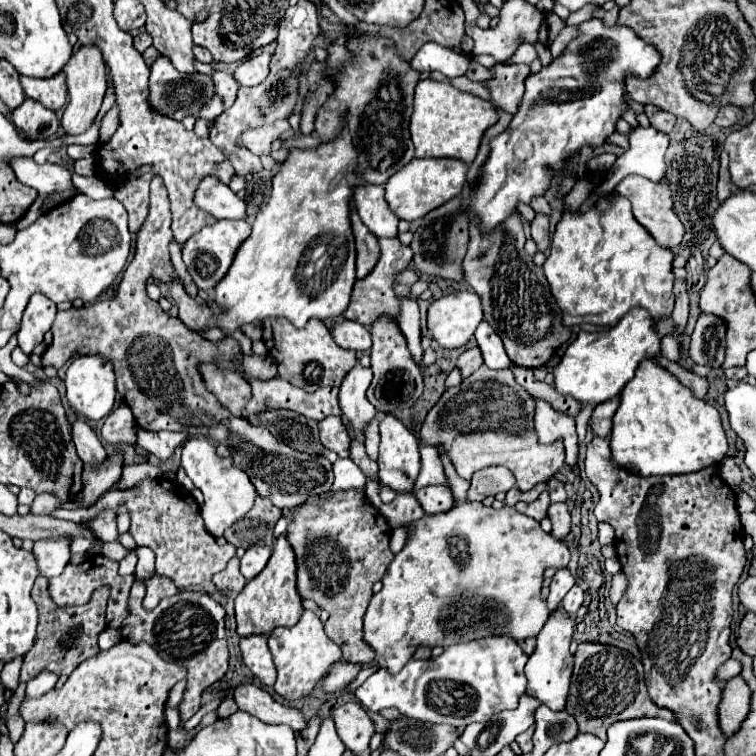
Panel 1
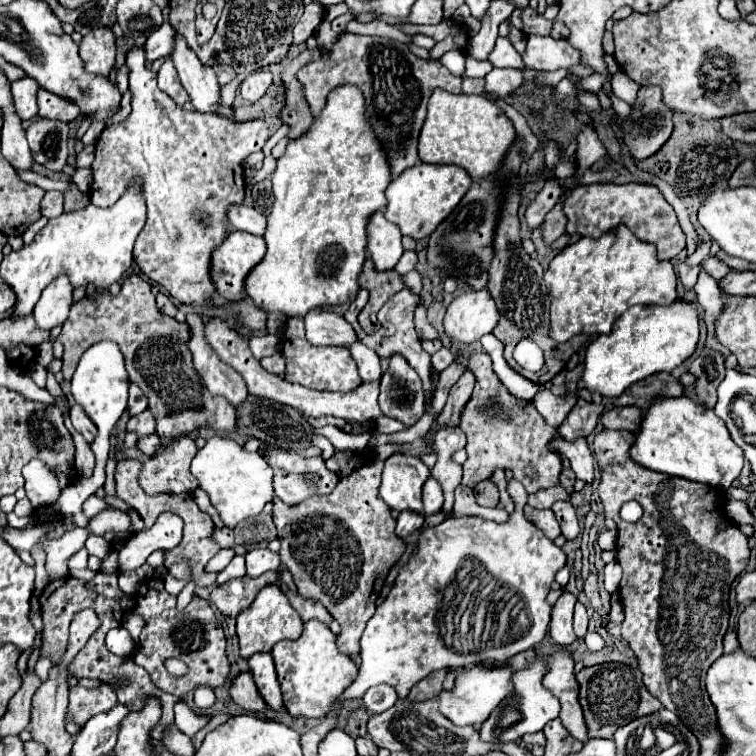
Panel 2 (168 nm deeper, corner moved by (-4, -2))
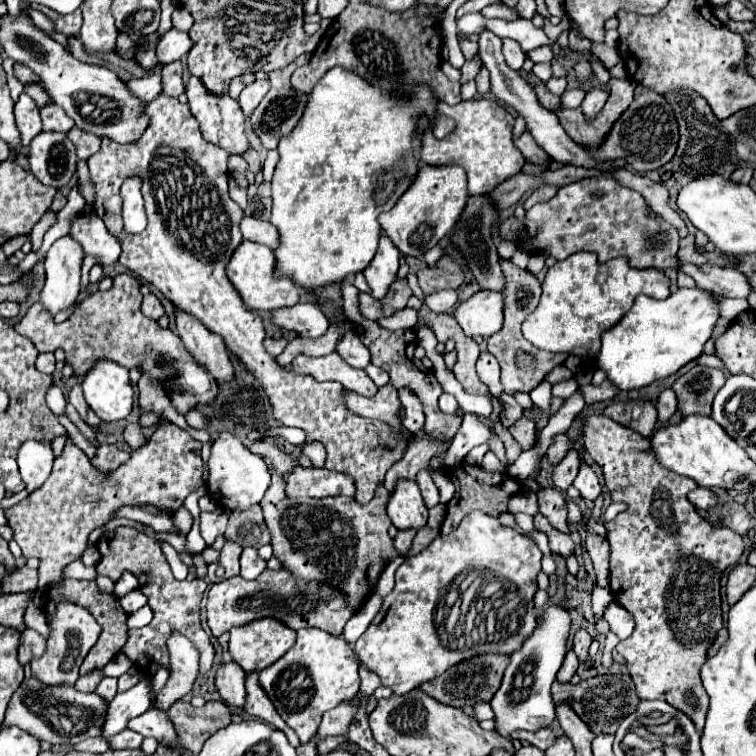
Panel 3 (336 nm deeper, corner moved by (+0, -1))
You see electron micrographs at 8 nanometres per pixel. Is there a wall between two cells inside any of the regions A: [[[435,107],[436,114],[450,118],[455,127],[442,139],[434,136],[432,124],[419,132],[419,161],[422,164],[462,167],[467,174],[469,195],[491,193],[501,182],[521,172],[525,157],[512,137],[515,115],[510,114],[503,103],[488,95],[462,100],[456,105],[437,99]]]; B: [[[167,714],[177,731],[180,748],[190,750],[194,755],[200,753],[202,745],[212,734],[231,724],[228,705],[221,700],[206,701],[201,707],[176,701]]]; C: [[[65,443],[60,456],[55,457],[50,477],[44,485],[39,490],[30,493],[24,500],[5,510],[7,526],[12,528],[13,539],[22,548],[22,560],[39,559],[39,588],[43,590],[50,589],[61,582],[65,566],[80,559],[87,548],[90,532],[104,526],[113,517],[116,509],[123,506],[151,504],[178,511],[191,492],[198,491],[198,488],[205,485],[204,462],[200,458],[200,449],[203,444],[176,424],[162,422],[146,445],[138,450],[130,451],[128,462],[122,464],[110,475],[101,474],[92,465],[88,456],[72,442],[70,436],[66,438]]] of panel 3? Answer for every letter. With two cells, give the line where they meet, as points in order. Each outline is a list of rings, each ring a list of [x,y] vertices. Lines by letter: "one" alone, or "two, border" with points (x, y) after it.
A: one
B: one
C: one

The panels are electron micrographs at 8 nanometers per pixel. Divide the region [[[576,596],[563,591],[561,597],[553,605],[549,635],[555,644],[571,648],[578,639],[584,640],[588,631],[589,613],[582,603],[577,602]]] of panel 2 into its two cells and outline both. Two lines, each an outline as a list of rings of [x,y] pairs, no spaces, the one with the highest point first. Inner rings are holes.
[[[563,591],[561,597],[553,605],[551,611],[551,622],[549,623],[549,635],[552,636],[555,644],[564,648],[571,648],[577,640],[577,635],[573,631],[573,611],[576,596],[568,591]]]
[[[575,603],[573,611],[573,631],[578,639],[584,640],[588,631],[589,613],[582,603]]]

